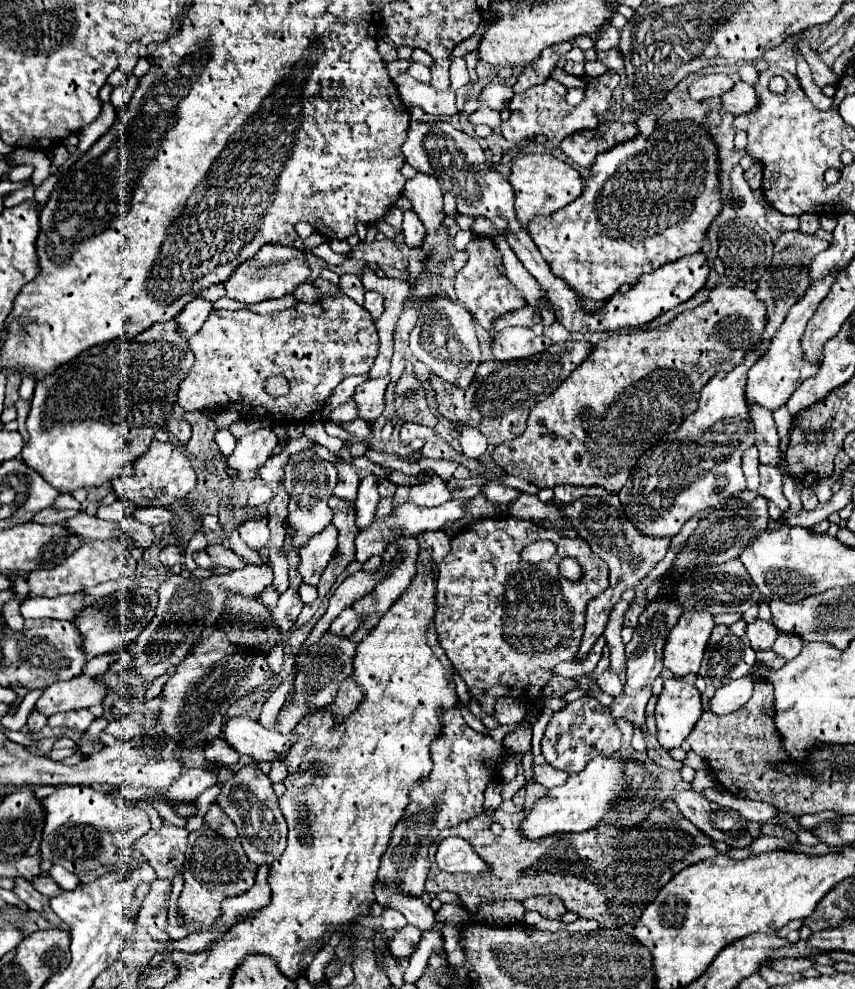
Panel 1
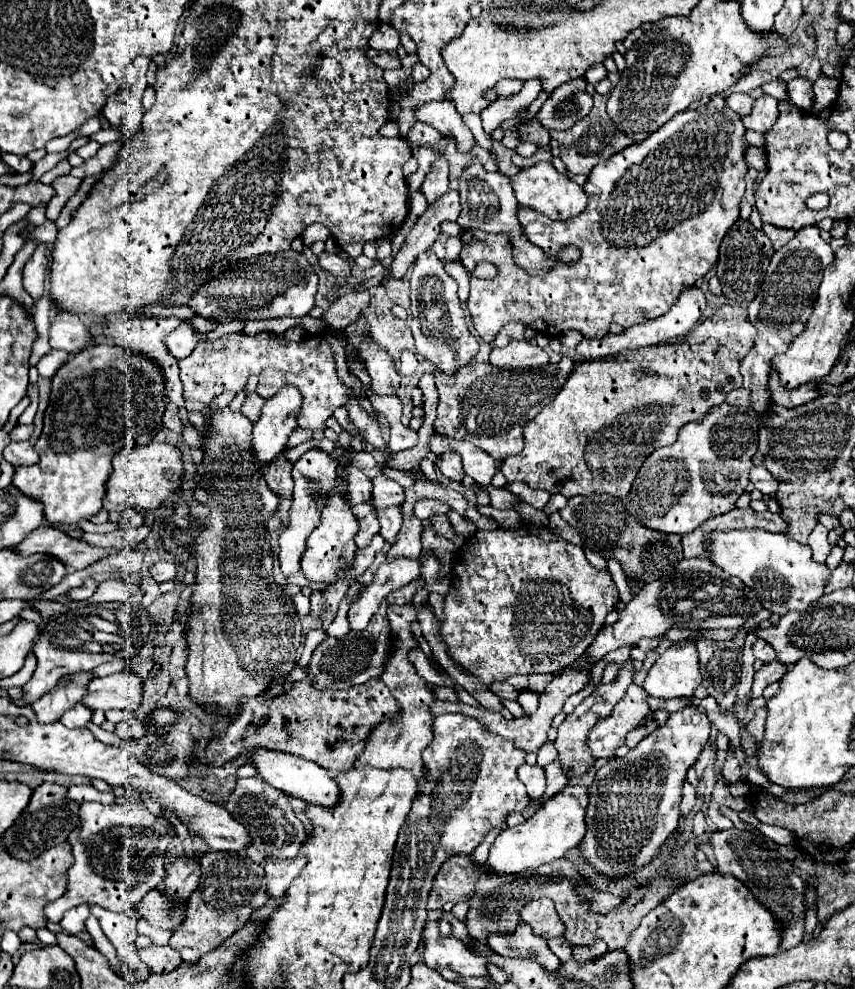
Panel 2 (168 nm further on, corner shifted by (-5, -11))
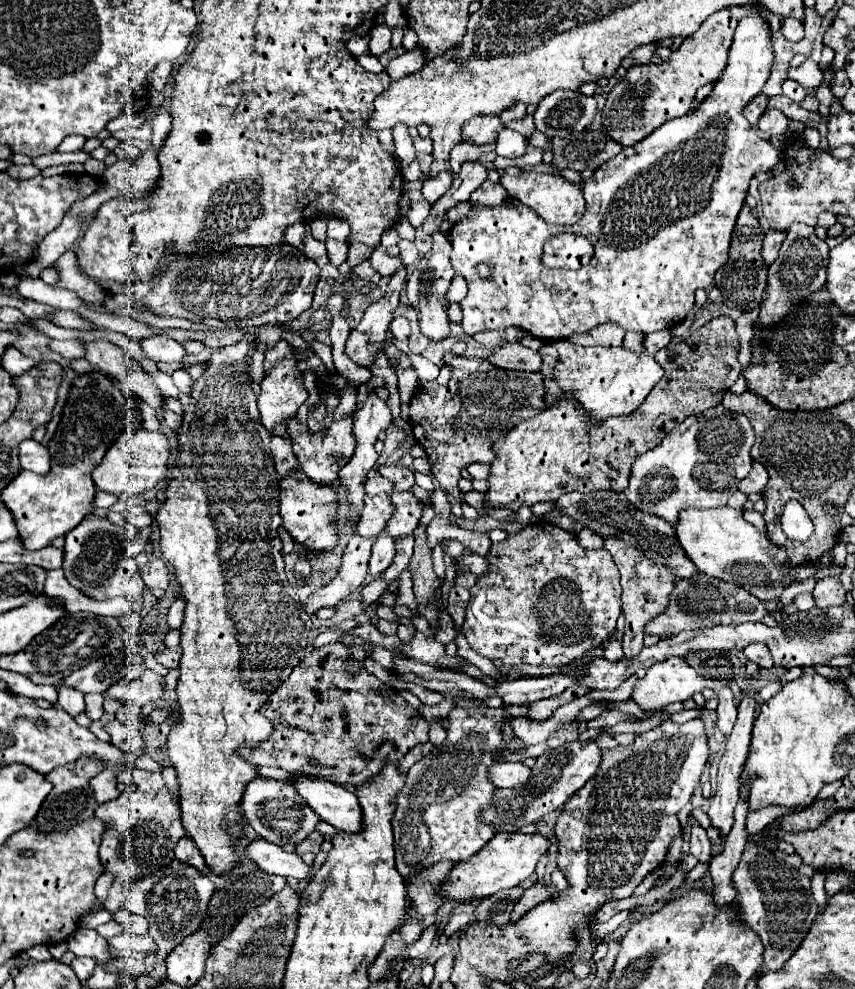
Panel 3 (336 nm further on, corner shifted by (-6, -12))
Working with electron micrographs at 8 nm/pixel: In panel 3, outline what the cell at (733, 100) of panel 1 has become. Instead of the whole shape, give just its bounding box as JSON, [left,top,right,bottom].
[758,108,788,136]

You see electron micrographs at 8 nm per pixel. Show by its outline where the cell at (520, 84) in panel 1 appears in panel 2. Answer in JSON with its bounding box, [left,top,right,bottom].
[481,79,541,135]

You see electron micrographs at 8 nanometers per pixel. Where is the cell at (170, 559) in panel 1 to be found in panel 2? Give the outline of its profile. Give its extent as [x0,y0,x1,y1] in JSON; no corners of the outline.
[151,561,177,583]

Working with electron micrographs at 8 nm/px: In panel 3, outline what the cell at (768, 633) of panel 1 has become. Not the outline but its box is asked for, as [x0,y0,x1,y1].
[744,642,772,668]

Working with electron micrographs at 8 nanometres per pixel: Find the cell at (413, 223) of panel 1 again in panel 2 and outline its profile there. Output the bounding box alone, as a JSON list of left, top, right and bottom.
[411,251,479,375]

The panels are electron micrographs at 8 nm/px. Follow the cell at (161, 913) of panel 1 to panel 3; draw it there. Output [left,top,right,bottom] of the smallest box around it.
[176,836,206,872]

